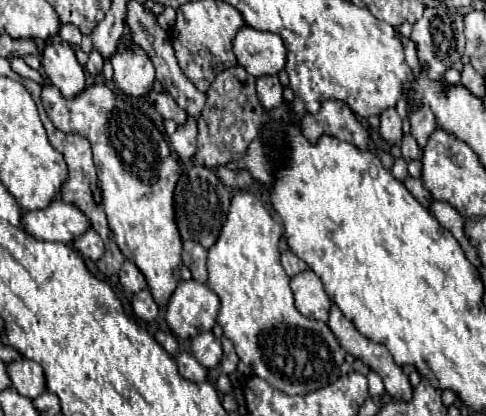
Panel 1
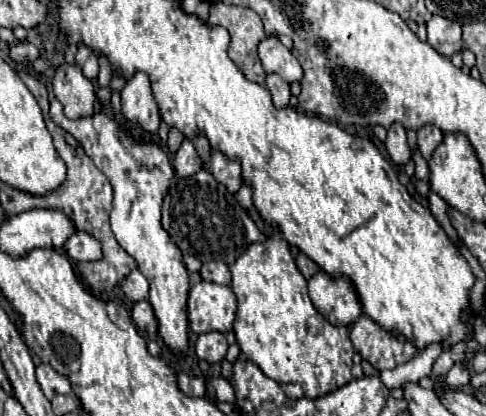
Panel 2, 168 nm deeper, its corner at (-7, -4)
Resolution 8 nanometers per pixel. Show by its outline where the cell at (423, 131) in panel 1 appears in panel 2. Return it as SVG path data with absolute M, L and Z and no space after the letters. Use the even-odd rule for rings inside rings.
M423 125L419 131L417 131L417 145L421 149L421 155L425 159L431 157L431 153L435 151L435 147L441 143L443 139L443 131L435 125Z

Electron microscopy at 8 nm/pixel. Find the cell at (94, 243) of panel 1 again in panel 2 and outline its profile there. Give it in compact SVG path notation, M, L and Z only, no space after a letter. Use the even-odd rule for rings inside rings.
M77 231L75 235L71 235L71 239L67 239L67 243L65 243L65 251L75 261L99 261L99 259L103 259L101 243L97 239L93 239L91 235L87 235L85 231Z

